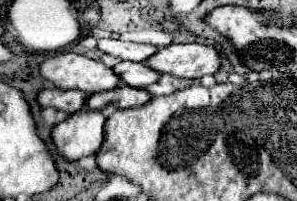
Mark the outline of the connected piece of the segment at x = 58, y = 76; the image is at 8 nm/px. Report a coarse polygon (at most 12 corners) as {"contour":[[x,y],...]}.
{"contour":[[55,54],[39,74],[59,90],[87,94],[119,84],[111,68]]}

